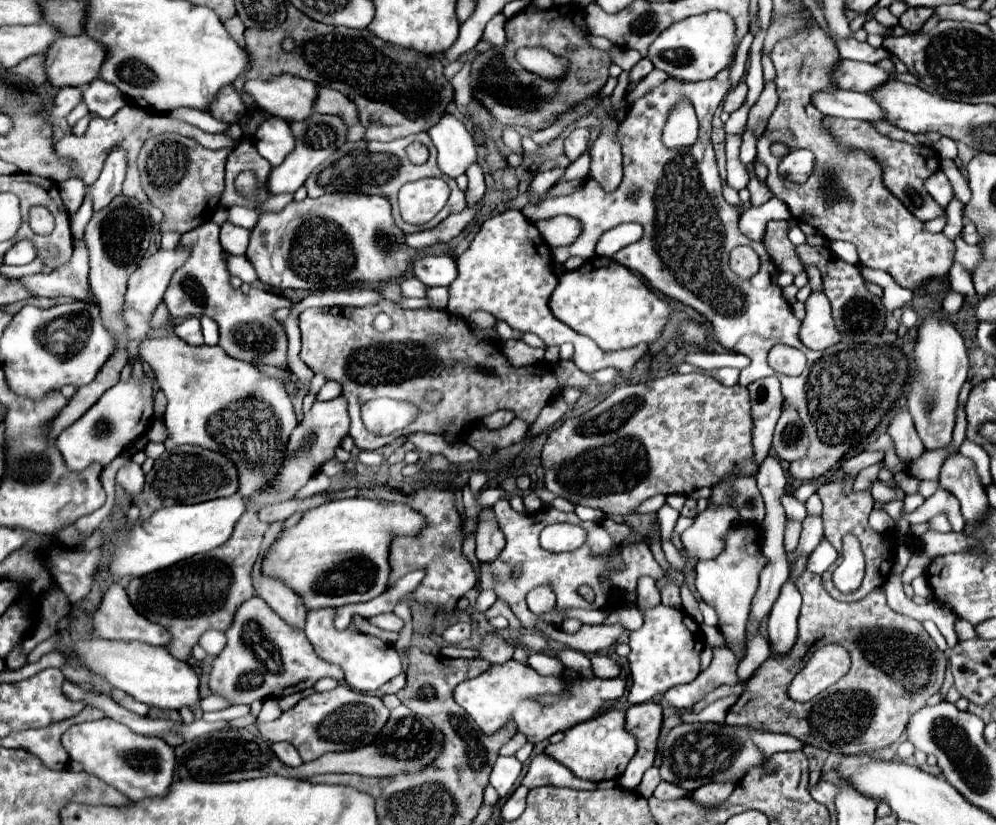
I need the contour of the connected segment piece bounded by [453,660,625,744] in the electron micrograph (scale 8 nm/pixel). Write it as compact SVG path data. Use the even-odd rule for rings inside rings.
M509 660L499 666L491 666L475 680L461 682L459 688L455 688L455 702L477 722L483 734L493 734L499 728L503 728L509 720L515 722L517 732L525 734L527 742L537 744L547 740L555 732L565 732L571 726L579 722L587 722L595 716L599 716L607 702L619 700L625 692L625 680L623 678L575 678L565 680L565 676L541 676L531 666L519 664L515 660ZM551 694L559 696L559 702L553 704L541 704L539 696Z

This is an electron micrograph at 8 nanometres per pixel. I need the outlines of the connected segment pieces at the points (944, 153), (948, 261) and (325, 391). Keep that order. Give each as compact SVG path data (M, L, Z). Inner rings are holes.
M943 136L933 148L937 150L937 154L939 154L941 158L955 158L955 156L957 156L957 142L953 142L951 138L945 138L945 136Z
M819 26L803 28L799 34L781 40L773 48L771 60L777 70L775 84L779 102L769 118L765 134L757 142L757 158L769 168L767 186L773 196L789 206L795 220L815 226L827 240L855 244L863 266L889 272L903 288L913 290L921 280L947 276L955 254L953 240L945 234L925 232L925 224L889 194L889 190L885 190L881 182L881 166L871 156L851 158L859 152L837 152L833 140L821 130L823 114L811 106L809 96L817 90L835 88L829 72L841 58L833 40ZM775 142L783 142L789 148L807 148L815 154L815 168L805 184L781 180L777 174L779 160L769 154L769 148Z
M327 382L327 384L319 390L317 400L319 400L319 402L323 402L323 400L331 400L331 398L335 398L335 396L339 396L339 394L341 394L341 386L339 386L337 382Z

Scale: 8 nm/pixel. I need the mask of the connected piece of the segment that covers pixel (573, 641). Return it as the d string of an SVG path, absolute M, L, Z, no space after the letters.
M613 624L613 626L581 626L577 634L565 634L563 630L553 630L551 626L541 626L541 632L567 648L579 650L583 654L595 654L601 652L609 646L615 646L619 638L627 632L623 624Z

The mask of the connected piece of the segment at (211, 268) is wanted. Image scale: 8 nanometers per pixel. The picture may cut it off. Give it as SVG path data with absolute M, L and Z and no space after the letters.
M205 222L197 230L181 236L181 246L189 246L187 262L175 270L169 288L165 290L163 302L169 308L173 318L185 316L211 316L219 324L219 346L239 360L261 360L271 366L287 366L287 336L279 322L275 322L273 312L277 308L291 308L293 302L285 296L265 292L259 288L249 290L249 296L243 296L241 290L233 290L229 284L231 274L221 258L223 250L219 246L219 226L215 222Z

